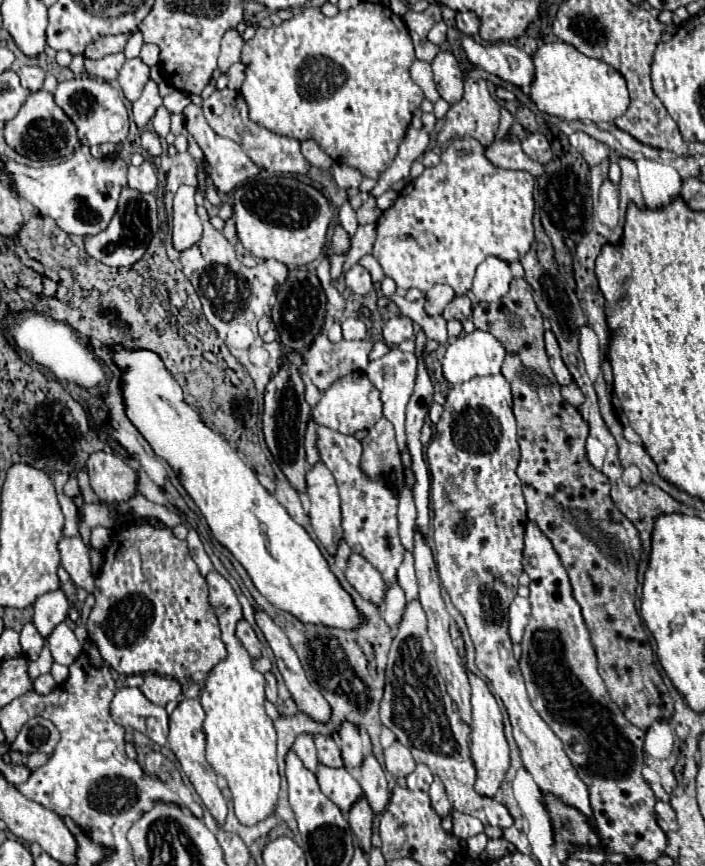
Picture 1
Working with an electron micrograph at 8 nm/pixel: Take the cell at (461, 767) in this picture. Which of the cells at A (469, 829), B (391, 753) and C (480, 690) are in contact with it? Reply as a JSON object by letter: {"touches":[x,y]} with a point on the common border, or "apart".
{"A":{"touches":[470,815]},"B":{"touches":[408,749]},"C":{"touches":[475,768]}}

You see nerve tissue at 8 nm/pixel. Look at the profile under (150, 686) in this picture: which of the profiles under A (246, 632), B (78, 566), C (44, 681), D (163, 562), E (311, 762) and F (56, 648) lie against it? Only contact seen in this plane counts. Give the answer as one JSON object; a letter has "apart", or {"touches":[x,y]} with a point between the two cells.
{"A":"apart","B":"apart","C":"apart","D":{"touches":[163,676]},"E":"apart","F":"apart"}

